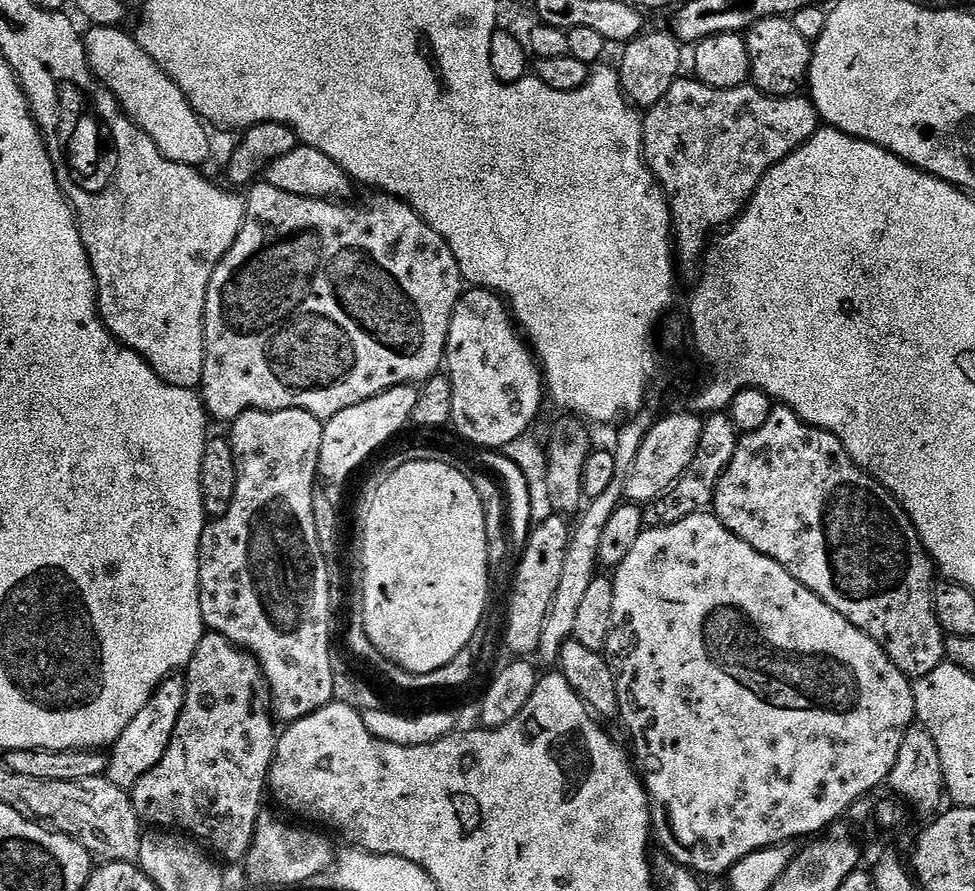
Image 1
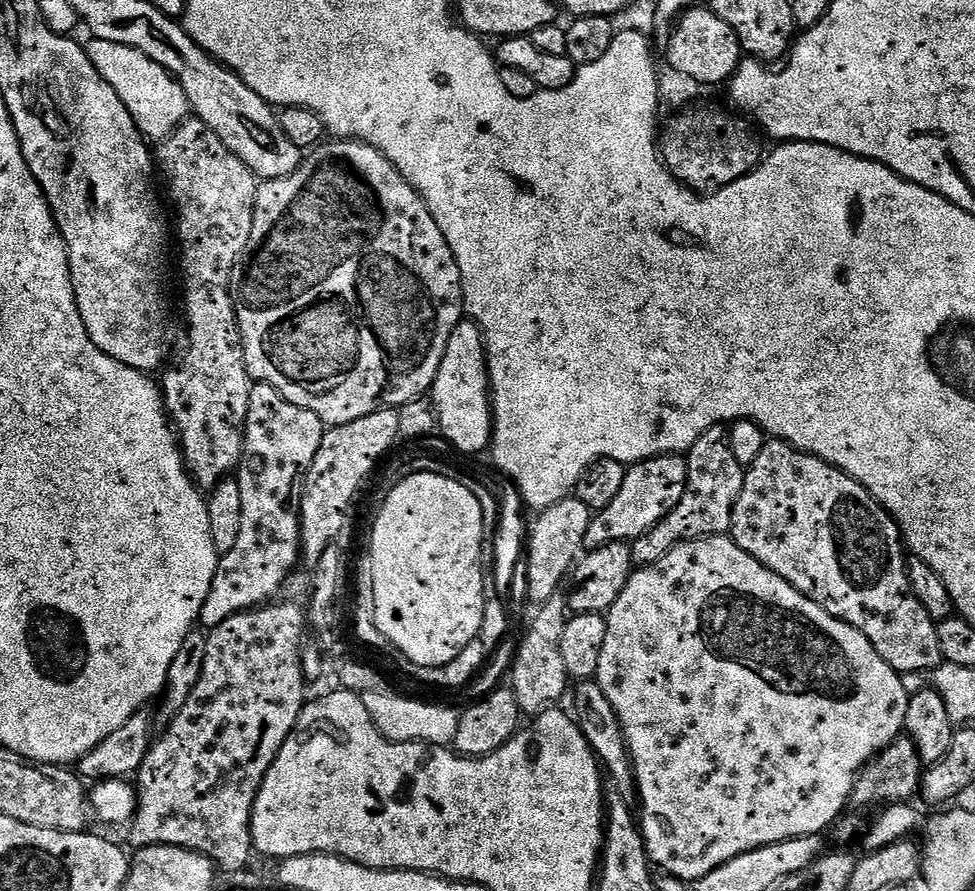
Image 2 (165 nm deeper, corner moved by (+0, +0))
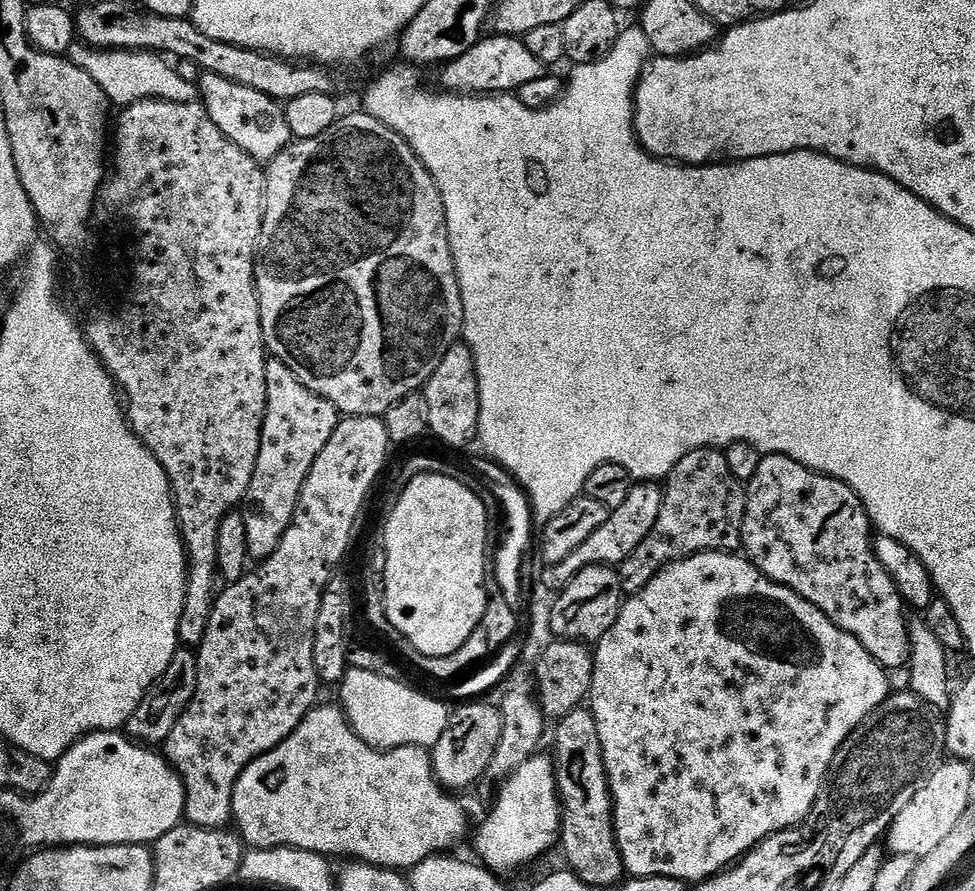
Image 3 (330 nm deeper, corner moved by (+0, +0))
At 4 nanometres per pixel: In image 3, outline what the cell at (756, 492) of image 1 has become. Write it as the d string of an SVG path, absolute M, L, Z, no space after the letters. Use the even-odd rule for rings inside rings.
M765 455L760 461L758 471L754 474L752 480L747 481L746 491L746 514L742 522L742 552L747 559L752 561L758 571L766 578L770 578L774 583L781 584L790 589L794 594L798 594L806 602L810 602L818 610L822 610L822 614L826 614L826 618L830 618L830 622L834 622L846 634L850 634L854 638L858 638L858 642L862 642L862 646L880 663L885 670L893 670L892 668L903 669L908 663L908 626L906 621L906 605L904 599L900 597L900 592L894 586L894 582L876 557L876 549L874 547L874 528L868 518L868 512L864 509L864 503L858 498L858 494L848 484L842 483L841 480L835 480L833 476L824 476L821 472L814 471L813 468L802 466L796 460L791 460L789 456L773 456Z

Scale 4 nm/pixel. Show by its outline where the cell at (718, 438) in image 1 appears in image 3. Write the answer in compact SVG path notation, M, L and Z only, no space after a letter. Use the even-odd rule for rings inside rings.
M699 448L687 452L666 477L663 494L664 505L658 514L658 522L654 522L654 530L650 530L650 534L646 534L638 550L634 550L634 554L630 554L630 558L626 558L618 566L620 585L623 586L625 593L641 592L662 569L668 564L673 564L675 560L697 556L700 552L735 553L741 547L742 522L746 514L748 494L741 480L730 474L730 466L726 466L726 458L721 449Z

